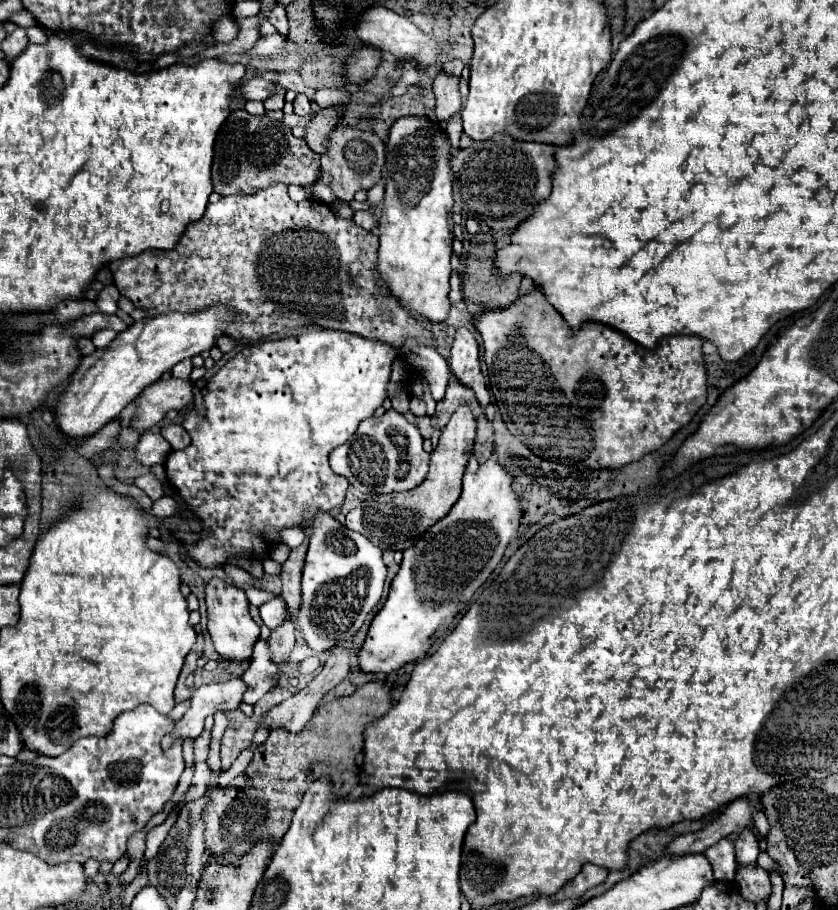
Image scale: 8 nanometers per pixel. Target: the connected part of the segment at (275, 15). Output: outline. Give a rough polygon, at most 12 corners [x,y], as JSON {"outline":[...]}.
{"outline":[[274,6],[268,12],[270,22],[286,38],[288,20],[282,6]]}

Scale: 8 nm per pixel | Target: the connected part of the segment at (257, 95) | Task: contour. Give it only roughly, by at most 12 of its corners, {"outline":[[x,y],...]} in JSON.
{"outline":[[254,76],[244,82],[246,100],[262,100],[282,86]]}

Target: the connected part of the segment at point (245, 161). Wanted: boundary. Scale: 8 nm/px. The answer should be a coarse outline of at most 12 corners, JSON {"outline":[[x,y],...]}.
{"outline":[[278,120],[222,124],[214,192],[306,186],[320,156]]}

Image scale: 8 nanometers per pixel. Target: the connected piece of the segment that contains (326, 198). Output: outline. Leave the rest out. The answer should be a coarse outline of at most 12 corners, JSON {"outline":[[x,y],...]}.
{"outline":[[314,184],[314,200],[330,204],[332,190],[322,184]]}

